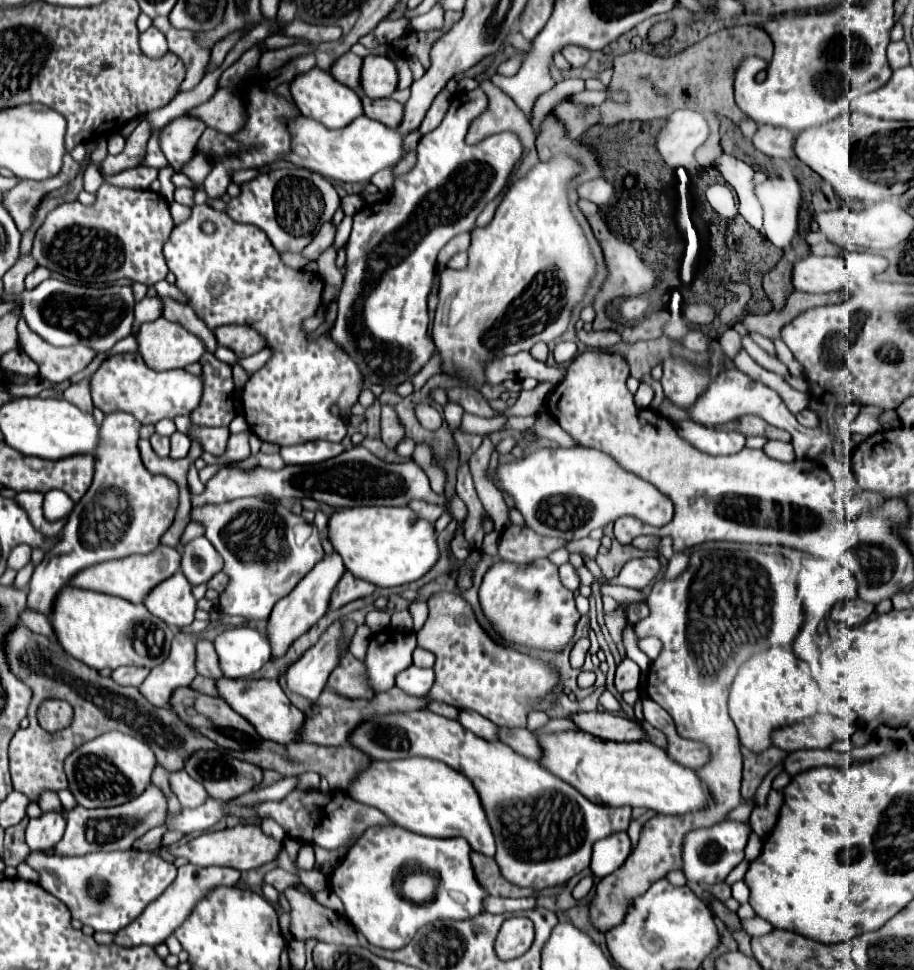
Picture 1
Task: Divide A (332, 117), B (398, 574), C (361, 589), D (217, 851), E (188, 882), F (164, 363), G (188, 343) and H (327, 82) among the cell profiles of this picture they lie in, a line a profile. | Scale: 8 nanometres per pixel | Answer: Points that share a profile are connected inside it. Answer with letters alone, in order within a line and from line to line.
A H
B
C
D
E
F G

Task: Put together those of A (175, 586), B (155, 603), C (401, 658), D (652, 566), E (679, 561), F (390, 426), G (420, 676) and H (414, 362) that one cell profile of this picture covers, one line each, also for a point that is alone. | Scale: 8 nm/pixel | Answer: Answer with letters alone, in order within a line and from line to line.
A B
C
D
E
F
G
H

